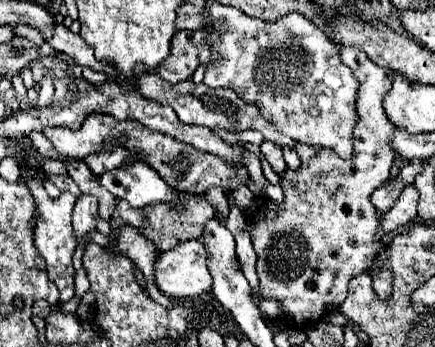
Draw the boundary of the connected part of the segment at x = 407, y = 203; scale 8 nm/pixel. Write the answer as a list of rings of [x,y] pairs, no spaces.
[[[413,185],[405,187],[399,201],[387,213],[381,215],[381,229],[385,233],[393,233],[399,231],[401,227],[411,225],[417,217],[417,201],[419,201],[419,193],[415,191],[415,187]]]

